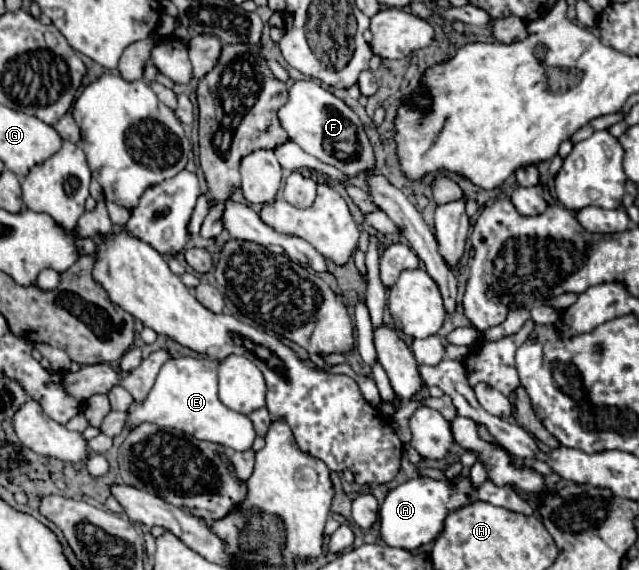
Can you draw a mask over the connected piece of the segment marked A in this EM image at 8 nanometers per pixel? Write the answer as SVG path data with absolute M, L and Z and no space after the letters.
M418 476L418 478L412 478L408 482L400 484L398 488L390 490L390 494L386 496L384 506L380 508L382 540L392 548L402 548L402 550L414 552L420 546L436 540L438 534L442 534L444 520L450 512L460 510L462 506L468 506L476 500L482 500L482 502L488 502L494 506L502 506L510 512L518 512L518 514L526 514L526 516L532 516L532 512L534 512L532 506L528 504L528 500L524 500L520 494L516 494L516 490L512 486L496 486L490 478L476 488L476 486L472 486L470 478L462 478L462 476L458 480L430 480L428 476Z

